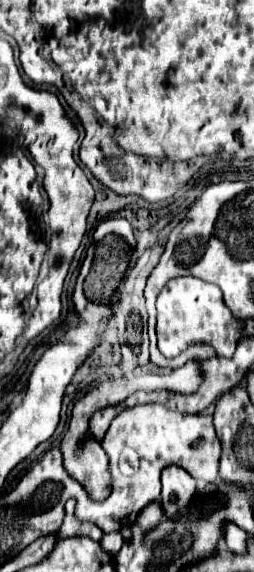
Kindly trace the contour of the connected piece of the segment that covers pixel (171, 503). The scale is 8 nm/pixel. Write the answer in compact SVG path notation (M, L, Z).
M169 465L161 473L161 505L165 509L167 517L181 515L183 509L189 505L189 499L193 499L197 485L195 479L181 467Z

